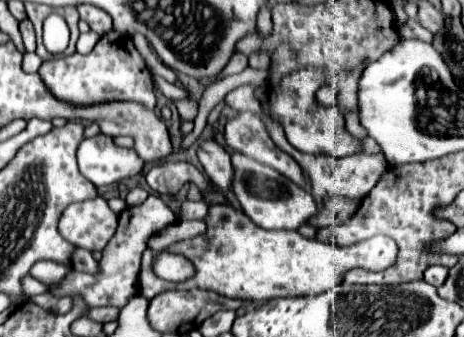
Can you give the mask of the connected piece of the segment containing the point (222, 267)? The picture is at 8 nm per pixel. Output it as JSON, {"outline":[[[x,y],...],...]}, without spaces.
{"outline":[[[210,205],[204,219],[206,231],[176,241],[170,251],[186,255],[196,265],[196,277],[186,283],[142,281],[140,295],[152,299],[170,289],[206,289],[230,299],[270,301],[276,297],[300,297],[330,291],[342,275],[354,267],[382,271],[396,259],[396,243],[390,237],[370,237],[348,247],[306,239],[298,231],[266,231],[230,205]]]}

